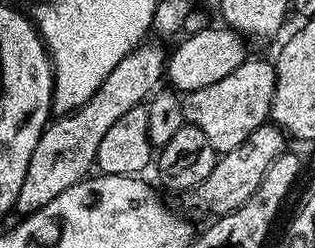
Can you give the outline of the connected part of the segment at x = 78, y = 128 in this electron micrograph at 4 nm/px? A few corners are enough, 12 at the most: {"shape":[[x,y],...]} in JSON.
{"shape":[[138,44],[96,95],[55,116],[16,206],[43,209],[95,168],[112,123],[163,84],[168,49]]}

